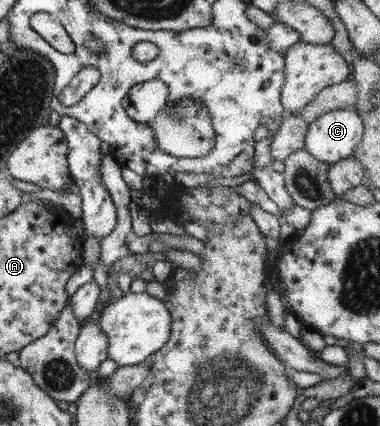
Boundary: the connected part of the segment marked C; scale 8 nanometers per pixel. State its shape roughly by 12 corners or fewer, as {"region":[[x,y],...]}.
{"region":[[351,108],[308,124],[303,150],[330,166],[352,156],[363,131]]}

